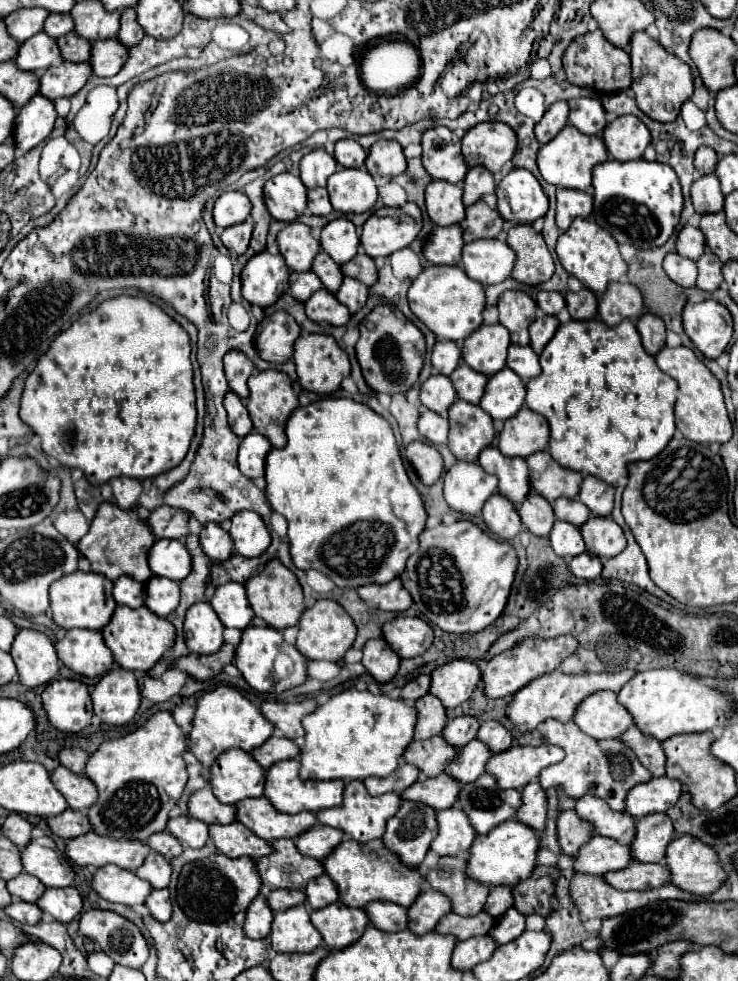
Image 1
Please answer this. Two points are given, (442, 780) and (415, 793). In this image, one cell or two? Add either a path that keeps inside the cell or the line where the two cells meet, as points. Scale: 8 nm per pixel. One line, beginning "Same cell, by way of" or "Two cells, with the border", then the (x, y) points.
Same cell, by way of (429, 792)

